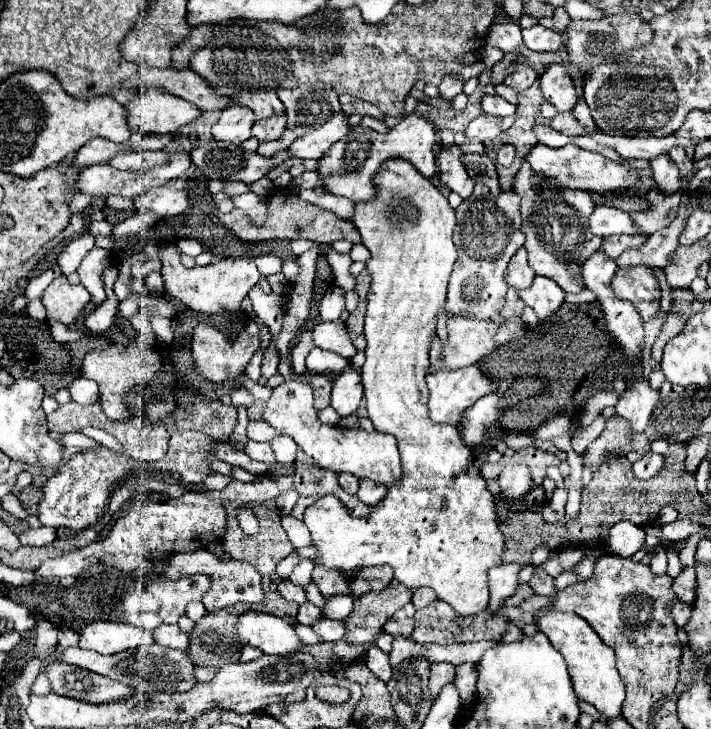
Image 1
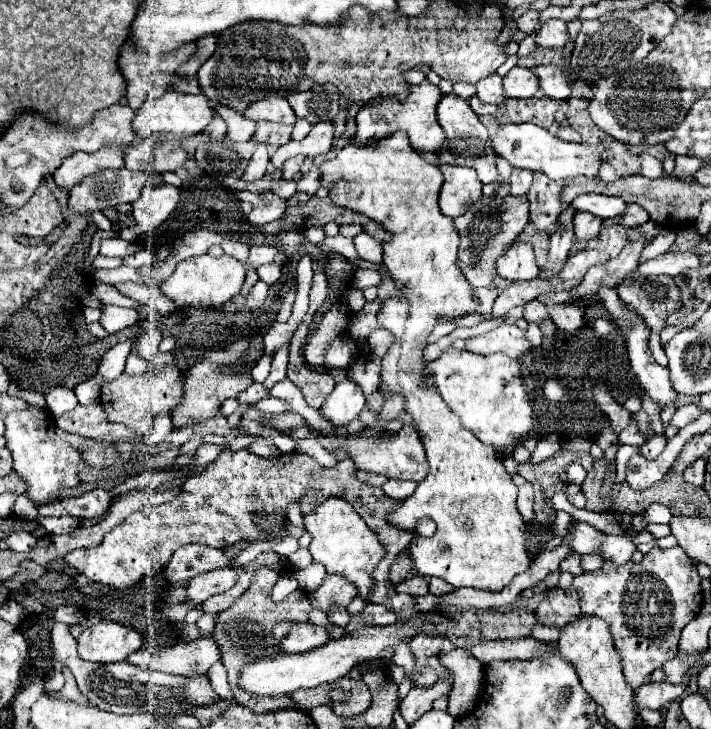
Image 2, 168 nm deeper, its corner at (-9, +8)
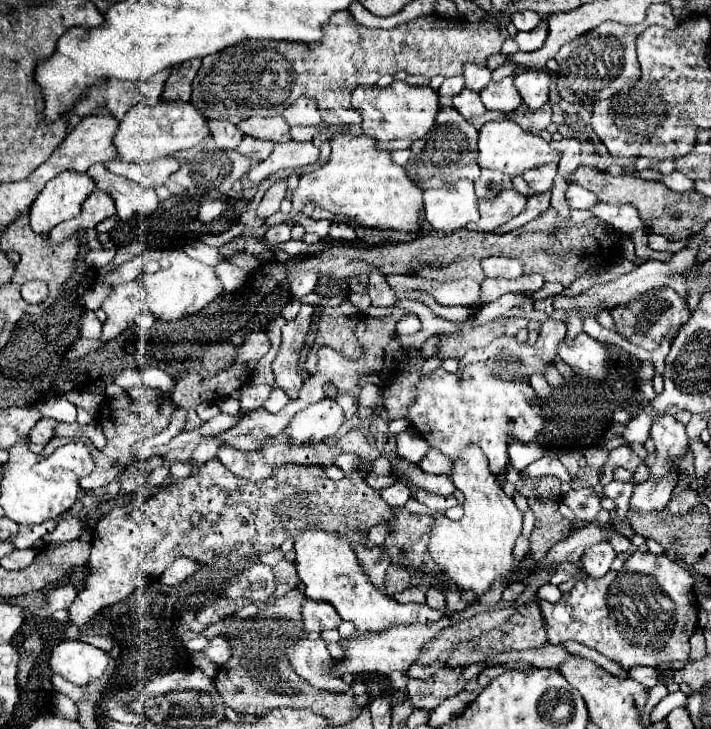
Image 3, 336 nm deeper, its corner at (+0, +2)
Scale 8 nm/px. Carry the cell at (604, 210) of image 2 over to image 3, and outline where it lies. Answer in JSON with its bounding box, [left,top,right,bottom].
[566,184,600,210]

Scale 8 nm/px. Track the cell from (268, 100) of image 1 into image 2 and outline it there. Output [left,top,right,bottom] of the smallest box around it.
[243,94,297,124]

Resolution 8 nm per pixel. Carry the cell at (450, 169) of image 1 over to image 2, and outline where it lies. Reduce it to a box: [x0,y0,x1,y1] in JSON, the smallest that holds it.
[439,164,483,218]

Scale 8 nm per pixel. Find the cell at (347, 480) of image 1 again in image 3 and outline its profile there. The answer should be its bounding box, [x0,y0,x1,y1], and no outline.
[366,474,396,490]

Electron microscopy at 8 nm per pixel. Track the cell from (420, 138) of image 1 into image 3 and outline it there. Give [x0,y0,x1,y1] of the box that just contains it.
[352,80,440,150]

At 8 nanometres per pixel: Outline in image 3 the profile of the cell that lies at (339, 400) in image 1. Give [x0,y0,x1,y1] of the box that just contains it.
[284,398,344,444]

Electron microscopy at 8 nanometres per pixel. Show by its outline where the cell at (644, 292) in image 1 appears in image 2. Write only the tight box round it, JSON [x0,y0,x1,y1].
[617,276,681,334]

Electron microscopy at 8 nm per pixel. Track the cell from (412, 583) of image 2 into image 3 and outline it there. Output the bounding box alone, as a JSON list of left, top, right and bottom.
[394,586,426,604]

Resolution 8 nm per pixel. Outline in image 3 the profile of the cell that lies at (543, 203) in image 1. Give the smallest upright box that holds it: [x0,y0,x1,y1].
[524,164,556,194]

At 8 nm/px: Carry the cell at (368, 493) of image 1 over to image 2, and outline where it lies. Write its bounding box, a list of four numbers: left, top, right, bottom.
[381,480,415,500]

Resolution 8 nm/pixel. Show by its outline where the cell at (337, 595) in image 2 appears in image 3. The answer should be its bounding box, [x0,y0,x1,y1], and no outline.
[302,598,342,632]

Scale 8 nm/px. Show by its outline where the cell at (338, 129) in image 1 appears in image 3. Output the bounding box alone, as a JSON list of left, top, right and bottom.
[248,142,320,184]

